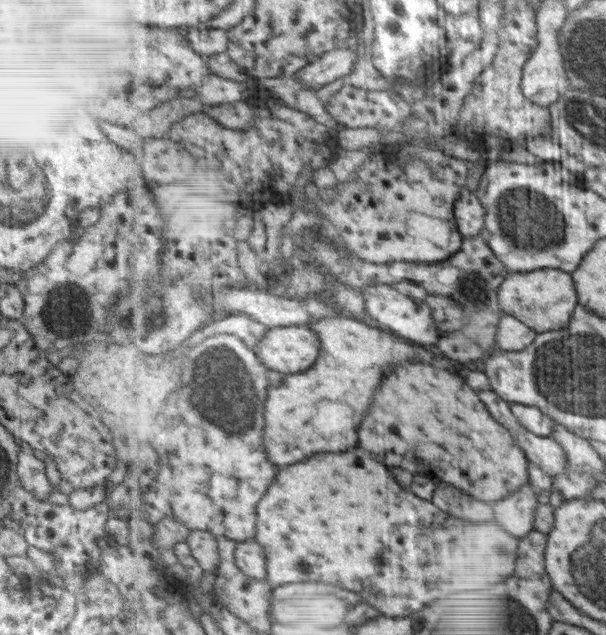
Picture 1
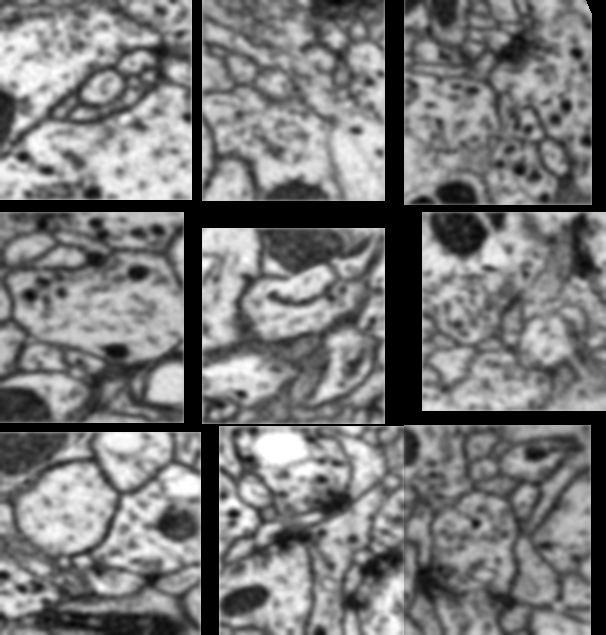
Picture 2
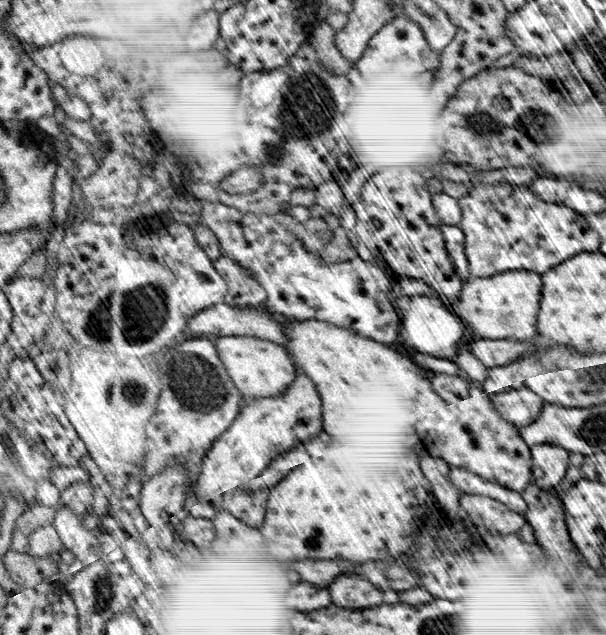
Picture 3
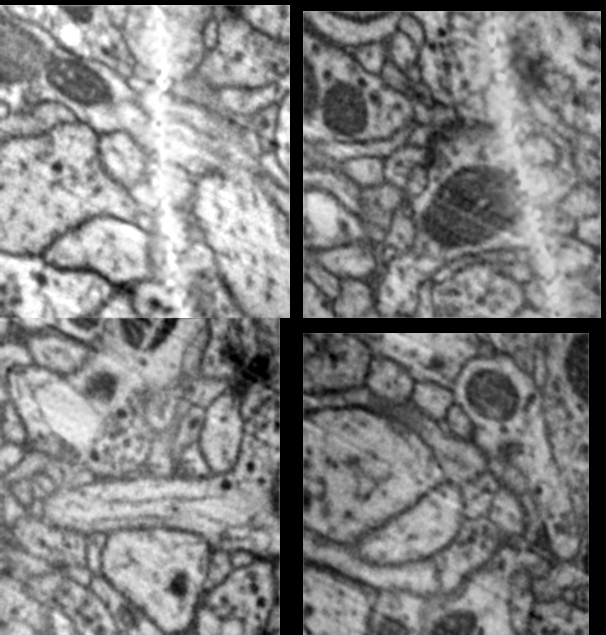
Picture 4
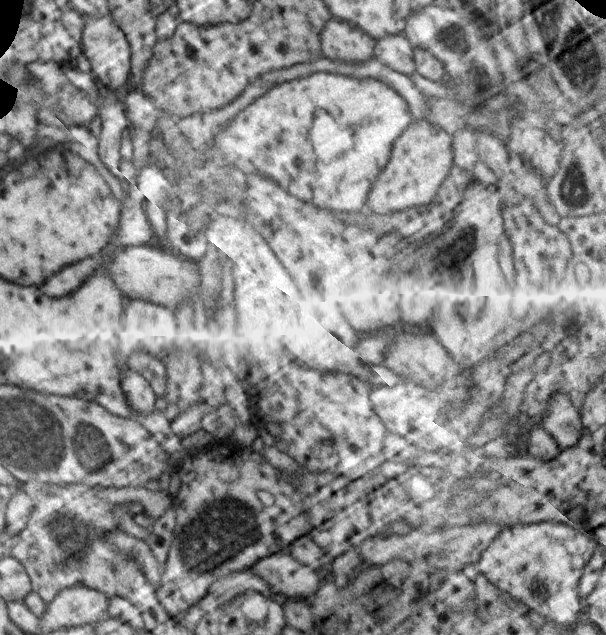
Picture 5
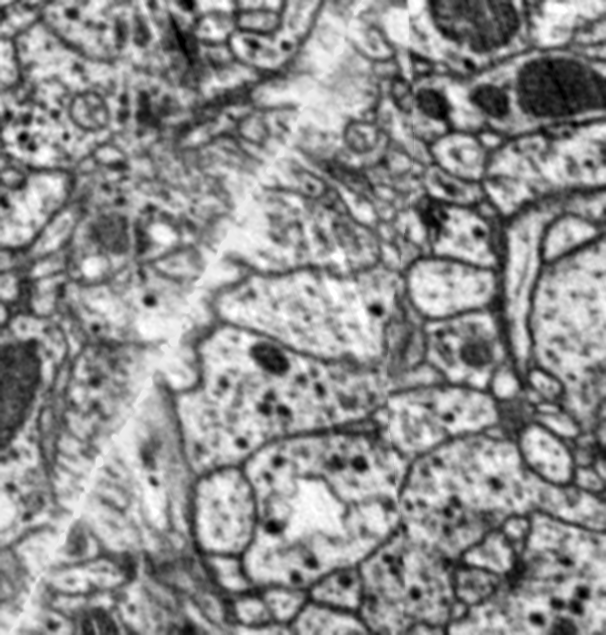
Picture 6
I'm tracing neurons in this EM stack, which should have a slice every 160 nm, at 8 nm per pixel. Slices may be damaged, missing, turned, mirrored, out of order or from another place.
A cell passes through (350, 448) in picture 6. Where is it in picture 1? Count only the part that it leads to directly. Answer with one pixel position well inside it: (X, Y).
(342, 520)

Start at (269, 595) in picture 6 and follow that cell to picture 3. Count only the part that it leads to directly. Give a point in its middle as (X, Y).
(306, 597)

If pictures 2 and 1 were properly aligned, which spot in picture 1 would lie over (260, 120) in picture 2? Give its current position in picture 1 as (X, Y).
(206, 489)

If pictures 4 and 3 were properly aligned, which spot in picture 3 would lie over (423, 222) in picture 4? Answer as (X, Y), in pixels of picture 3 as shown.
(343, 63)

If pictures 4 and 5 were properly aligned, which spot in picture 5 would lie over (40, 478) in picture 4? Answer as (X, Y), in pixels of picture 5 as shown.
(415, 491)

